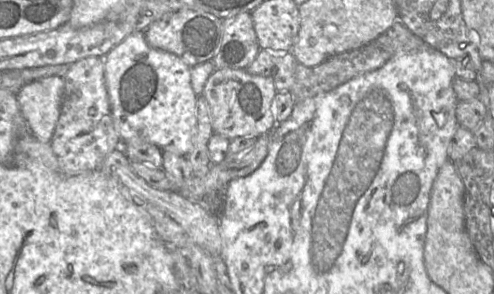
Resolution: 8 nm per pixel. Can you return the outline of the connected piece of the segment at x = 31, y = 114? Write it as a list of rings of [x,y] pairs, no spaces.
[[[48,76],[25,84],[16,94],[28,129],[39,141],[51,142],[60,116],[64,85],[62,77]]]

